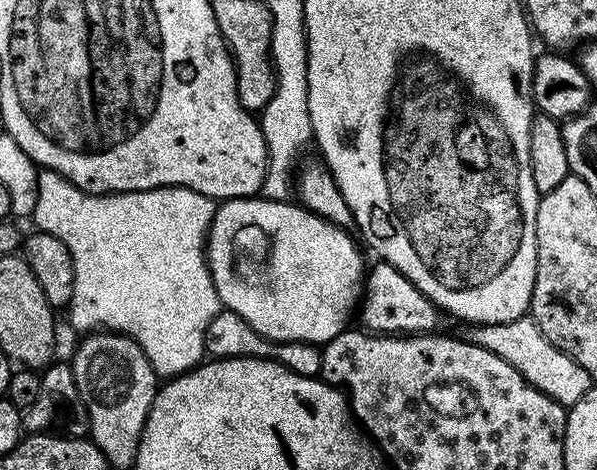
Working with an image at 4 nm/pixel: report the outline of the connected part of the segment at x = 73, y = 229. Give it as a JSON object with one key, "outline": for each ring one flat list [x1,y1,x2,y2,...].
{"outline":[[39,169,38,191,36,192,36,208,32,215,37,229,43,234,56,236,68,248,74,265,74,291,70,297,68,313,70,322,81,332,113,332,126,334,148,356,154,373,159,376,177,376,193,370,204,358,204,328,212,324,220,309,218,293,210,275,210,267,206,265,206,235,210,233,210,224,214,219,215,199,204,196,200,192,192,192,192,188,183,186,161,186,155,190,133,190,127,194,87,194,85,190,76,188,64,176,51,170]]}

